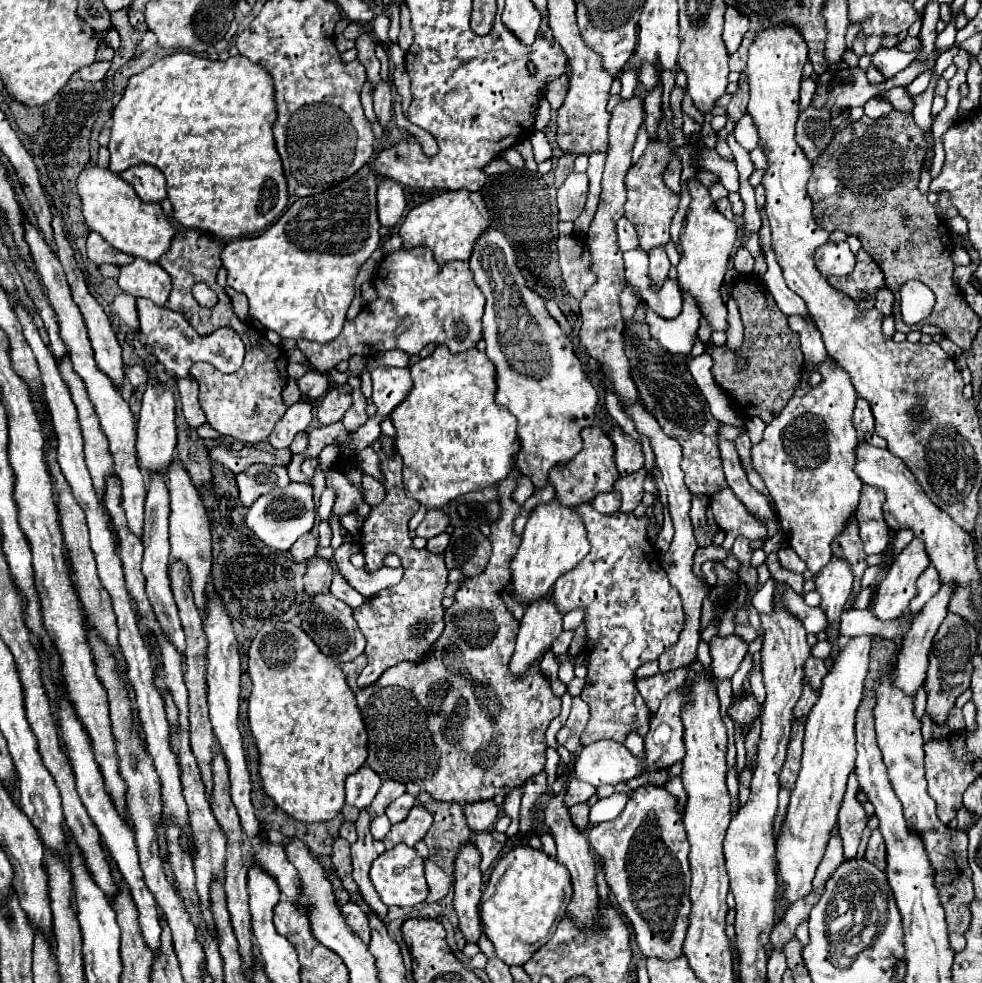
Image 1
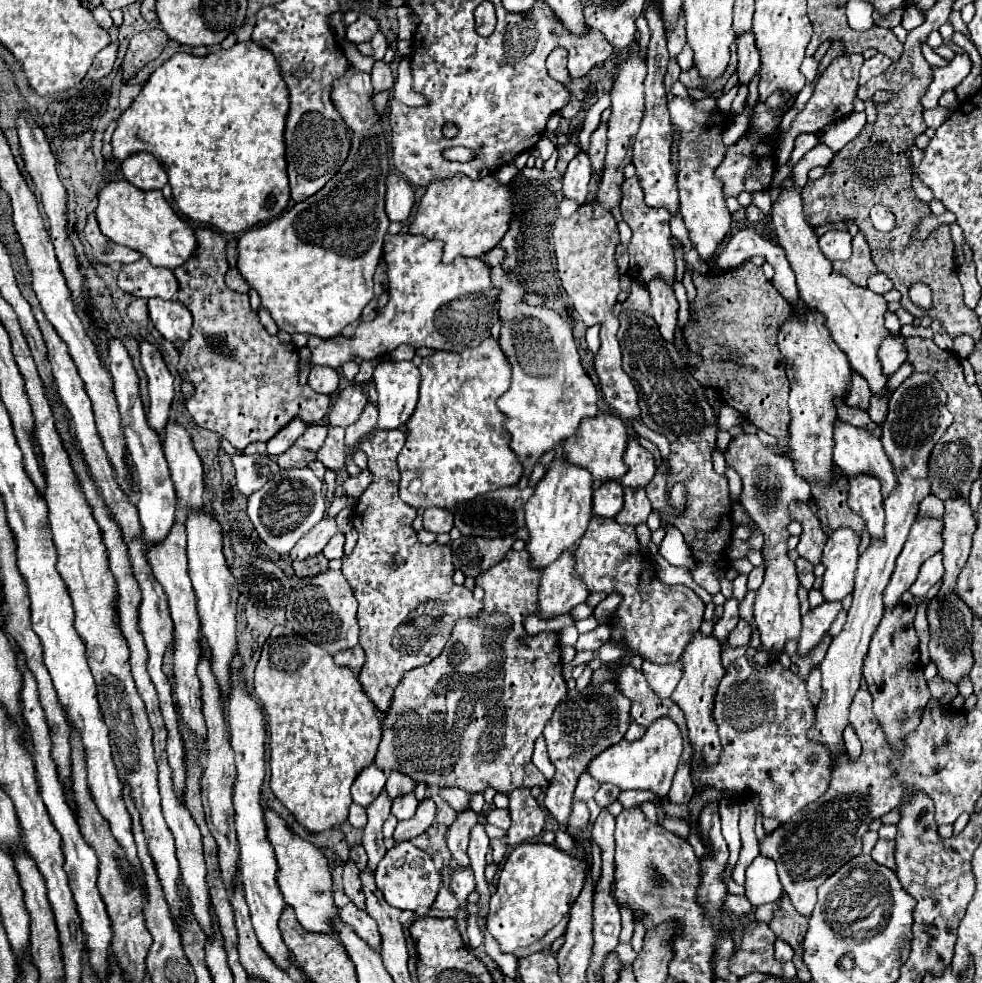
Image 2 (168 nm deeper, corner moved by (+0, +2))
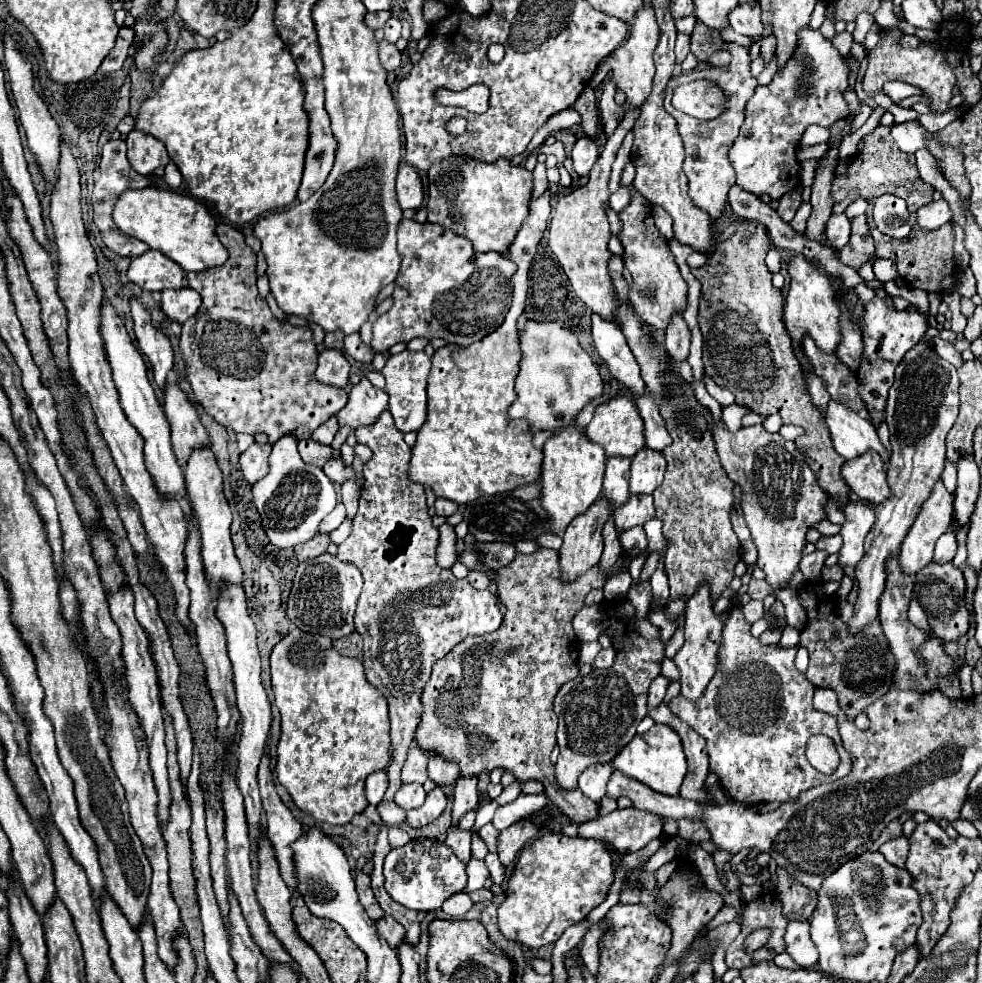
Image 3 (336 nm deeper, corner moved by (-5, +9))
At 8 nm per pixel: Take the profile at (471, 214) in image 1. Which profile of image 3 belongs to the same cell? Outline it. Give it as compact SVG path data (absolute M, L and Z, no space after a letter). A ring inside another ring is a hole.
M452 155L434 163L428 169L428 221L444 225L454 233L472 241L478 253L498 251L508 253L532 199L534 177L522 165L512 165L510 159L486 163L468 155Z

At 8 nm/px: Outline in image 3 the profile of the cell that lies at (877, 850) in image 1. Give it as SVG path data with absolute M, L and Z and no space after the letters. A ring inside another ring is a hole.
M906 837L892 839L880 847L880 853L886 857L886 861L890 865L898 865L902 869L906 863L906 857L908 857L908 839Z

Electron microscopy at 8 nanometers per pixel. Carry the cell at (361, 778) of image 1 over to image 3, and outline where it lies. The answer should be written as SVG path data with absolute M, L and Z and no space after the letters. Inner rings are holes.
M378 771L378 773L372 773L368 779L366 779L366 797L372 805L378 805L382 799L384 799L384 793L388 789L388 777L386 777L386 771Z

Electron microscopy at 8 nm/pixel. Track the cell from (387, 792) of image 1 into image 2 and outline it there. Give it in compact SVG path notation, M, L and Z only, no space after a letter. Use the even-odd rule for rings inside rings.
M391 772L387 778L387 784L385 784L385 790L387 790L391 800L395 800L397 796L413 792L413 788L415 788L415 782L409 780L409 776L405 776L401 772Z

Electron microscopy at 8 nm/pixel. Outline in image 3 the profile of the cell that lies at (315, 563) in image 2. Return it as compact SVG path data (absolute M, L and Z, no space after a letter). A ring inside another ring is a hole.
M318 533L318 535L312 537L310 541L294 547L296 559L298 559L298 561L306 561L306 559L310 559L310 557L318 557L320 553L326 551L328 543L330 543L330 537L328 537L326 533Z

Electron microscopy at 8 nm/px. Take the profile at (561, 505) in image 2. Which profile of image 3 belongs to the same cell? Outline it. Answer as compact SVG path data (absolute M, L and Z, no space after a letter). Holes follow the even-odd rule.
M568 425L566 429L562 429L558 435L552 435L546 443L544 443L544 463L542 463L542 507L550 513L550 525L552 525L552 533L562 533L570 521L584 513L600 495L602 495L602 479L604 479L604 469L606 469L606 453L600 445L592 443L586 435L584 429L578 425Z

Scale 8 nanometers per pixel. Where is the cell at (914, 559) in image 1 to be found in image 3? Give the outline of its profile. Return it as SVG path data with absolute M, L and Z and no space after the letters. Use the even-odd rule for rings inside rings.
M938 481L930 493L930 497L922 503L920 507L920 513L914 521L914 525L910 527L908 535L904 537L902 545L900 545L900 569L908 575L914 575L918 573L922 567L926 567L930 561L932 561L932 555L934 555L934 545L938 541L938 537L942 533L946 533L946 529L950 529L950 523L952 523L952 513L954 513L954 507L952 507L952 501L954 497L946 491L944 483Z

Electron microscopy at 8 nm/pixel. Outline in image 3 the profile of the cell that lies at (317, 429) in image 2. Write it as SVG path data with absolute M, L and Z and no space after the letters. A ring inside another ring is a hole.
M330 417L324 425L320 425L320 427L312 433L312 439L318 441L318 443L322 443L322 445L332 445L336 431L338 431L338 421L336 421L336 417Z

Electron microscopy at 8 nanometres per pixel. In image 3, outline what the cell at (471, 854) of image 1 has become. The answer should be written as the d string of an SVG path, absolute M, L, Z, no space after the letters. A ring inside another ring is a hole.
M458 775L454 783L454 809L452 809L452 825L456 827L460 817L472 809L478 809L478 789L476 789L478 779Z

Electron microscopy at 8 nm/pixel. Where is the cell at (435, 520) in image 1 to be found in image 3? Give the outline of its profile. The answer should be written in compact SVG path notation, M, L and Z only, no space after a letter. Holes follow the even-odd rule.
M436 499L436 513L438 515L444 515L444 517L450 517L452 513L458 511L458 505L454 501L448 501L448 499Z

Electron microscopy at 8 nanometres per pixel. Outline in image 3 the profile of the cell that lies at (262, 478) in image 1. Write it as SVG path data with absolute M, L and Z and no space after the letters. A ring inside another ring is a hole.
M270 443L264 445L250 445L242 455L240 455L240 467L248 483L256 483L268 473L268 457L270 457Z

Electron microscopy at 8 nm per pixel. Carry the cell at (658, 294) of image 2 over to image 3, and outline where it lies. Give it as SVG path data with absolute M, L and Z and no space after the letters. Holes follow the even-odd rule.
M676 317L674 321L670 321L670 329L666 329L664 335L664 343L666 349L670 353L670 357L680 363L688 359L688 349L690 349L690 329L686 325L686 321L682 317Z

